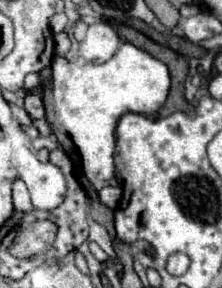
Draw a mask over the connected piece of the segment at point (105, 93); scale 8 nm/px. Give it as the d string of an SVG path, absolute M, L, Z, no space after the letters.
M122 43L118 45L118 51L112 59L108 59L102 65L72 65L66 61L66 57L56 57L52 63L52 93L54 93L54 111L60 121L60 125L66 129L70 139L74 141L80 159L82 159L82 171L90 181L110 181L114 177L114 131L116 123L122 117L122 113L142 113L142 115L156 115L162 103L166 101L170 91L170 75L162 61L154 59L146 51Z

